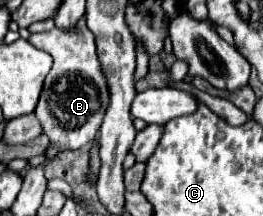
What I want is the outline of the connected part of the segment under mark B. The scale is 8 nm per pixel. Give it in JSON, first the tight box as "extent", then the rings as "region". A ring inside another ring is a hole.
{"extent":[29,16,109,152],"region":[[[85,16],[73,30],[53,28],[49,32],[31,34],[29,42],[35,48],[41,48],[53,56],[53,68],[45,76],[43,92],[39,96],[35,116],[43,132],[51,138],[55,152],[57,150],[75,150],[85,144],[91,144],[103,124],[103,116],[109,104],[107,80],[103,80],[103,70],[99,68],[95,38],[87,30]]]}

